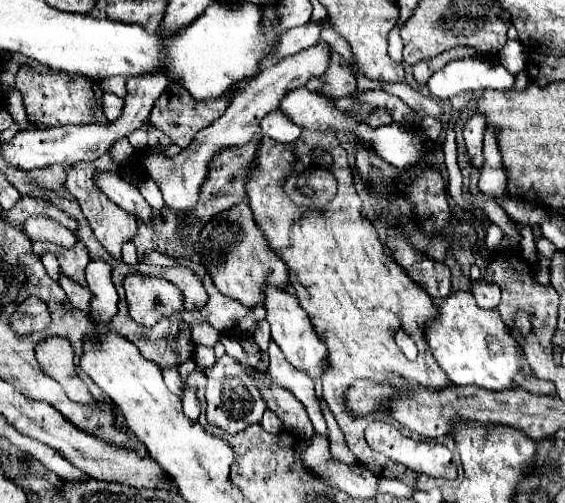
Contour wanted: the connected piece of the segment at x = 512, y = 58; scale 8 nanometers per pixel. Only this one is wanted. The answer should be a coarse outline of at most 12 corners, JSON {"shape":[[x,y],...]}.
{"shape":[[508,41],[500,63],[512,73],[526,67],[528,49],[520,41]]}

